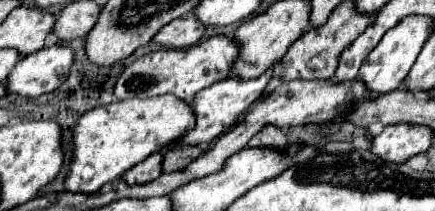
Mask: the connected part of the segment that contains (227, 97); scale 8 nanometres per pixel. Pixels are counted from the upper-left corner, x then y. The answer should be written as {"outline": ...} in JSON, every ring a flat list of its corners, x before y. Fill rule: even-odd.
{"outline":[[267,70,263,76,255,78,255,80,239,80,239,78,225,78,221,82,215,82,213,86,197,92,193,96,193,100,189,102,189,106,193,108,195,114,195,128,189,130,189,134,185,134,185,138,179,140,179,144,185,146,197,146,197,144,209,144,215,138,219,138,223,132,227,132,247,110,249,106,261,96,263,88,267,86,267,82,271,80,273,70]]}

